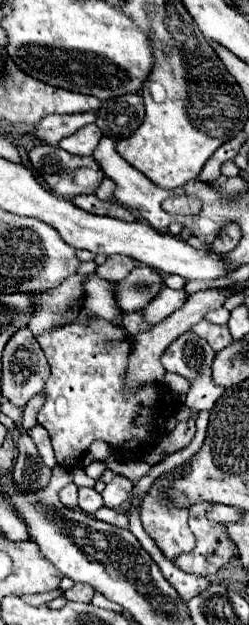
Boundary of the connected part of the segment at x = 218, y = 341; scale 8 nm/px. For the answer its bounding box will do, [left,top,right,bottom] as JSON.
[191,320,233,352]

